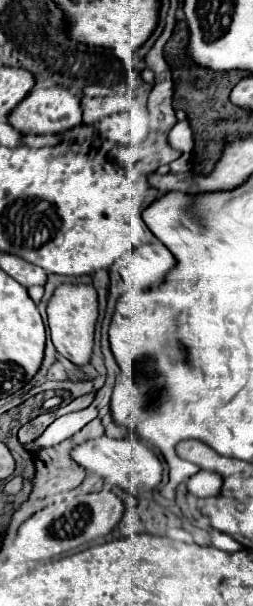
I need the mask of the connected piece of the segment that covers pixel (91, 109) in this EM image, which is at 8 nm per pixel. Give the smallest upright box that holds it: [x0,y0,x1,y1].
[81,97,105,123]

